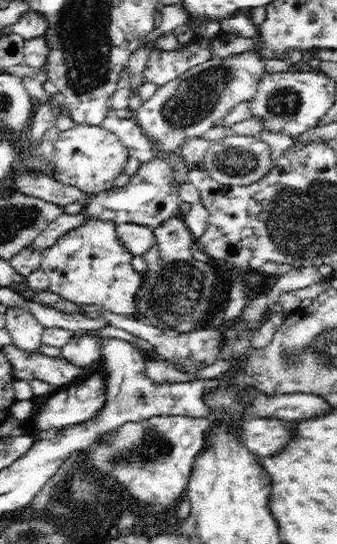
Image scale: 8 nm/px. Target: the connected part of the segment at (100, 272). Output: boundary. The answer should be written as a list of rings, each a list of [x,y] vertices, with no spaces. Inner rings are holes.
[[[87,221],[76,230],[69,231],[63,237],[57,239],[49,249],[42,250],[42,262],[40,269],[49,276],[49,289],[57,295],[78,304],[99,305],[105,311],[117,315],[138,314],[138,291],[144,276],[135,271],[131,265],[133,254],[122,246],[116,234],[116,224],[109,221]]]

